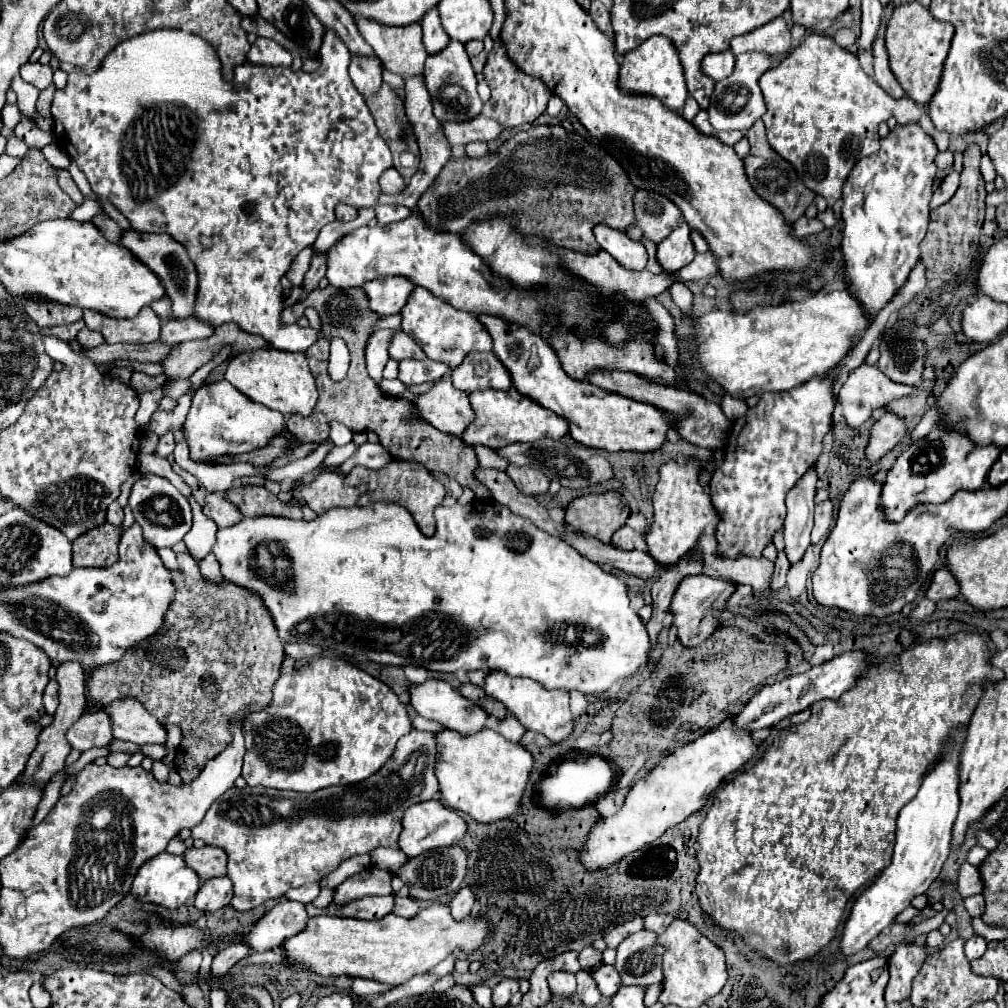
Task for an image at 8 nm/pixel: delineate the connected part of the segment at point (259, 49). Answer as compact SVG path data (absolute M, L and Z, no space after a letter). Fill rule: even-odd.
M257 37L257 41L251 45L251 51L247 53L247 61L255 63L255 65L281 65L281 67L289 67L293 63L293 57L291 57L291 53L287 49L283 49L273 39Z

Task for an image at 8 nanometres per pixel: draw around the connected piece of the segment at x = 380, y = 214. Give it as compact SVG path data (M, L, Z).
M379 205L377 209L377 221L381 225L387 225L387 223L393 223L393 221L401 221L405 219L411 211L403 205Z

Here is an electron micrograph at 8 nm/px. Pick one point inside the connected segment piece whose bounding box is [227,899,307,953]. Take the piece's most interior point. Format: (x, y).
(287, 918)

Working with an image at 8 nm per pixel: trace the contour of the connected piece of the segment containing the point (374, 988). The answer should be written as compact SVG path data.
M351 977L351 985L349 991L357 997L367 997L367 995L377 995L383 989L387 991L391 985L379 983L379 981L371 981L371 979L363 979L363 977Z

